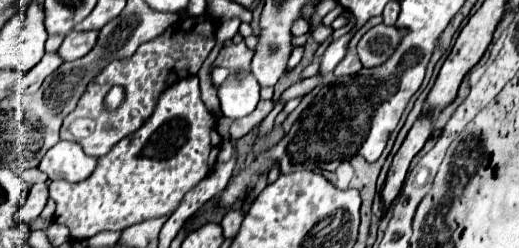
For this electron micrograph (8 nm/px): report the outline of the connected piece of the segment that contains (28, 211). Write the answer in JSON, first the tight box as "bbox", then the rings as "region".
{"bbox":[18,183,48,225],"region":[[[46,183],[32,185],[28,191],[28,197],[24,199],[18,211],[18,221],[28,225],[32,219],[36,219],[42,213],[42,209],[46,207],[46,201],[48,201],[48,185]]]}

